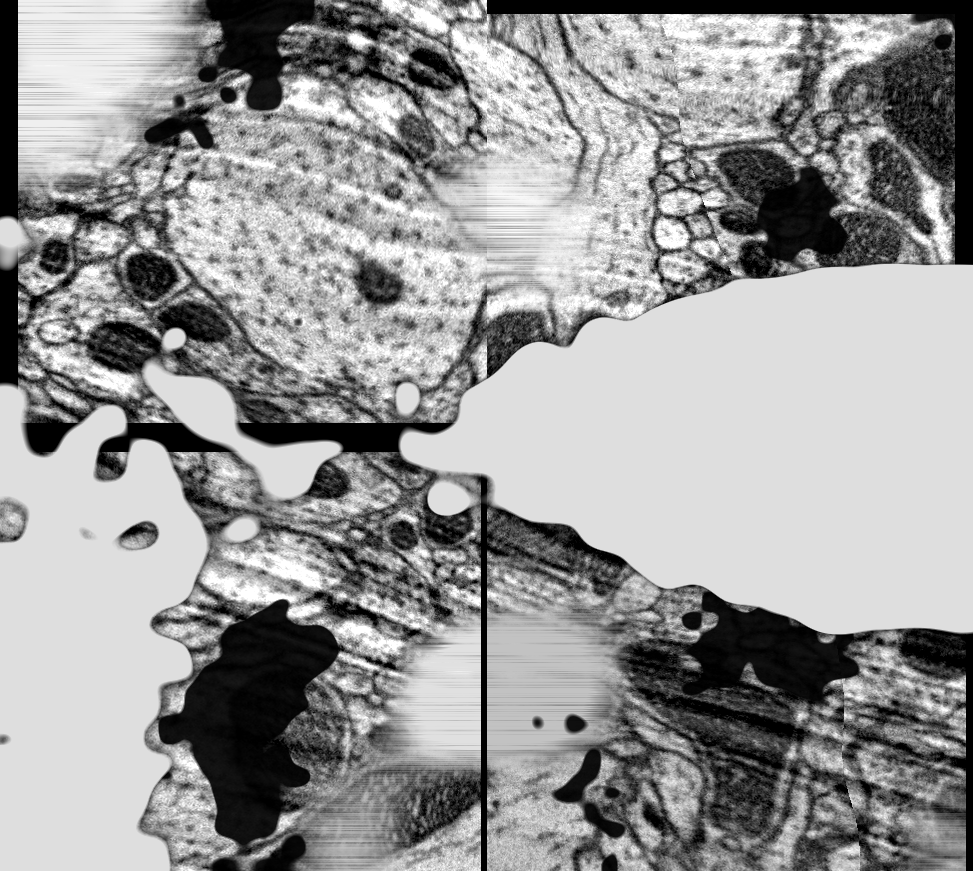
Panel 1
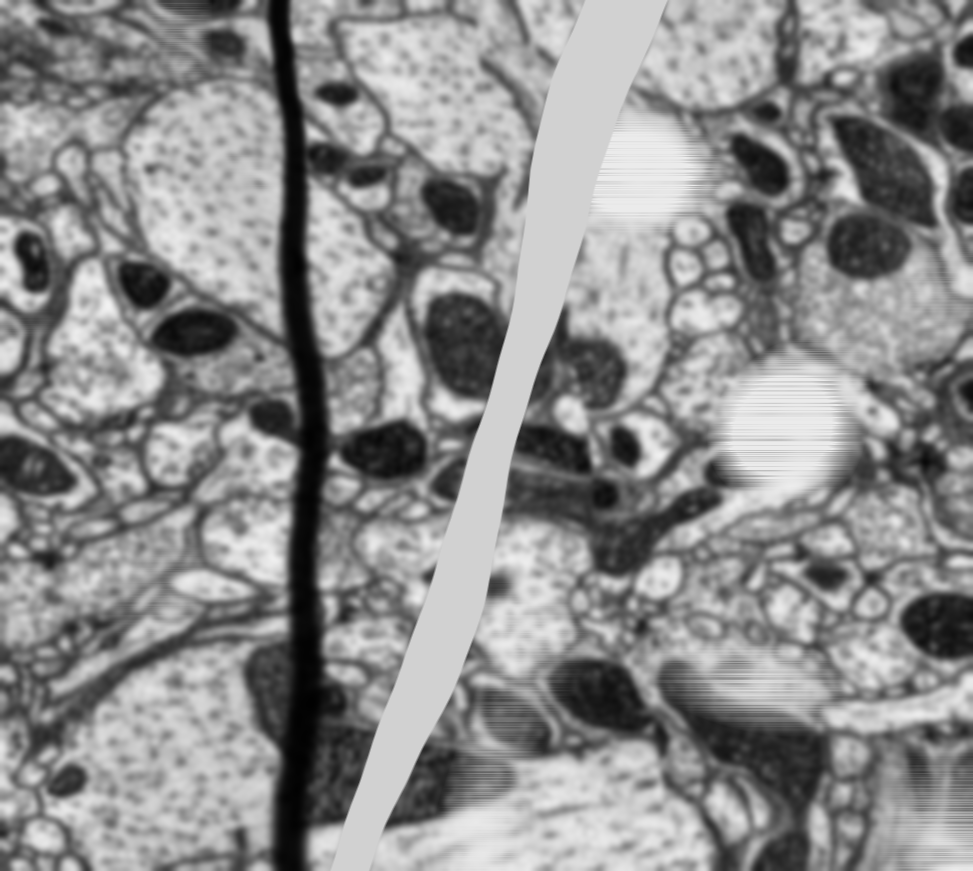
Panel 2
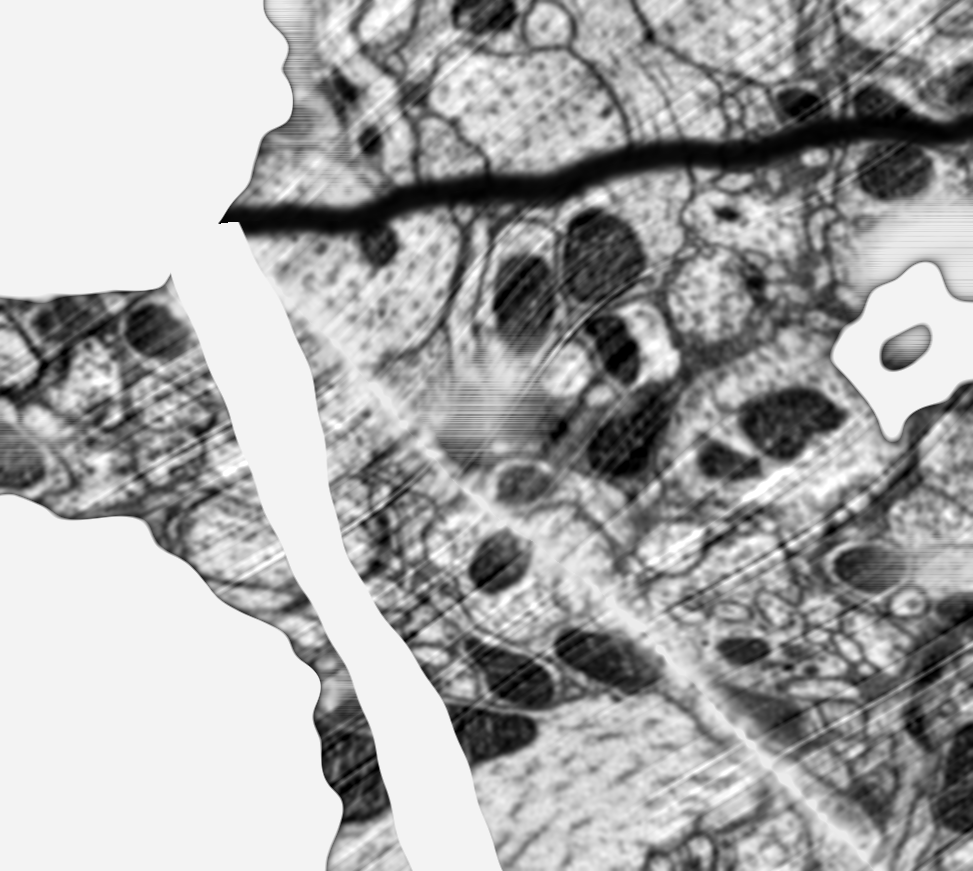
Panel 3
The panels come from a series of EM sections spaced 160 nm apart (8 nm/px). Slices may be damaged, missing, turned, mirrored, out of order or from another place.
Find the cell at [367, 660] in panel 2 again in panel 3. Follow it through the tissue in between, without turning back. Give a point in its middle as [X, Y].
[428, 626]

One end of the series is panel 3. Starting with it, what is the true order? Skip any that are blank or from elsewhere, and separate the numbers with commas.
3, 2, 1

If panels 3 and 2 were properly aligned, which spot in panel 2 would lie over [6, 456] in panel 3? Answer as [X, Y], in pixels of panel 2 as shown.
[13, 460]

